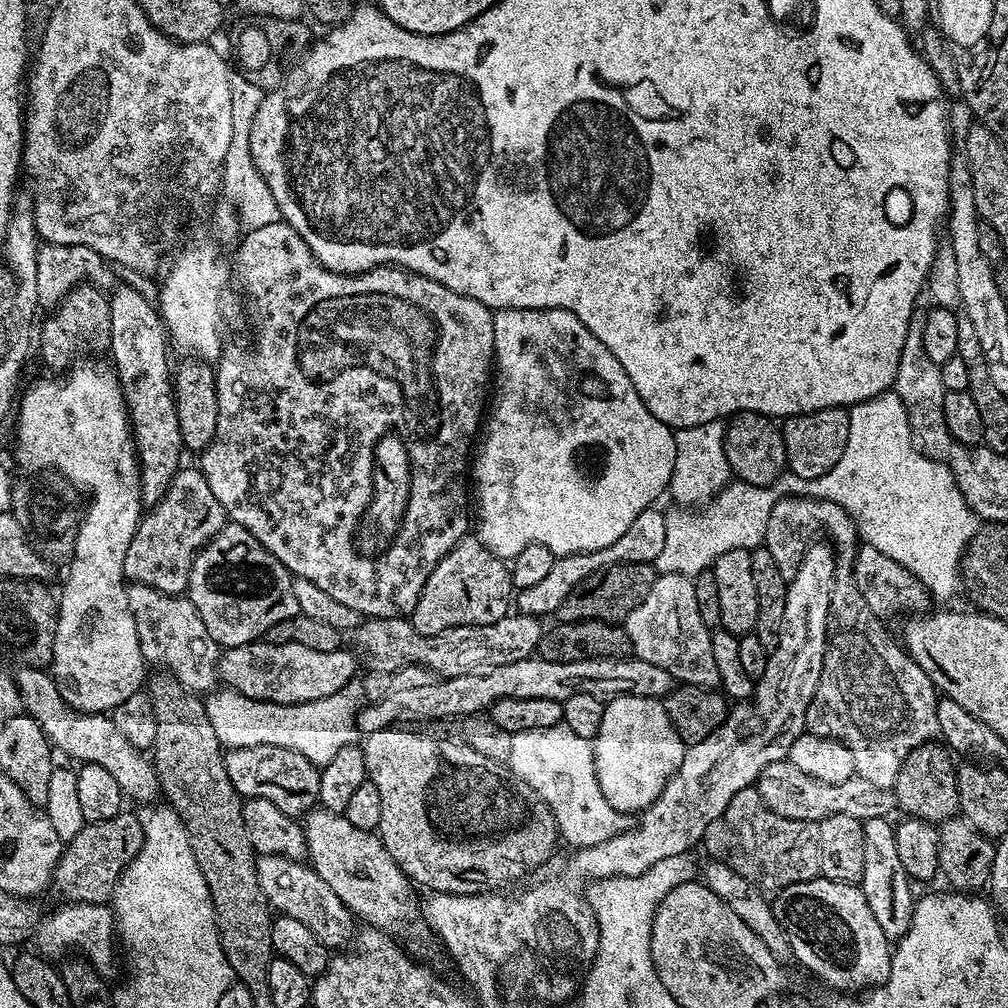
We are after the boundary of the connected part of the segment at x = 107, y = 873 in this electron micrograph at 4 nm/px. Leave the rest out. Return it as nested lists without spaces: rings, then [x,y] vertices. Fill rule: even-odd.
[[[122,810],[114,818],[106,818],[102,822],[85,824],[72,839],[64,845],[60,854],[60,860],[52,872],[51,891],[56,891],[61,896],[61,901],[70,904],[108,904],[112,899],[112,891],[120,880],[120,875],[130,866],[132,859],[142,850],[144,835],[142,834],[142,822],[135,811]]]

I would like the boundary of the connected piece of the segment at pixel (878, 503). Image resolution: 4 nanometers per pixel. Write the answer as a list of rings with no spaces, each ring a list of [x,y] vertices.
[[[889,390],[883,392],[880,396],[871,396],[868,400],[863,400],[861,404],[851,405],[850,411],[848,413],[850,418],[850,438],[846,442],[846,450],[842,450],[842,458],[835,463],[826,474],[820,478],[808,479],[801,478],[798,474],[794,474],[790,471],[785,471],[783,475],[779,476],[772,484],[768,485],[756,485],[746,483],[744,481],[733,481],[732,485],[727,486],[728,480],[733,479],[732,471],[730,470],[730,462],[726,460],[726,446],[724,445],[724,430],[726,427],[724,420],[711,420],[710,422],[702,422],[698,426],[686,426],[685,428],[675,429],[676,434],[676,453],[674,454],[674,470],[672,471],[672,480],[668,484],[667,491],[672,492],[672,496],[680,504],[708,504],[712,499],[714,501],[706,510],[706,514],[702,512],[688,512],[686,510],[668,510],[665,513],[666,516],[666,545],[663,546],[661,554],[656,559],[654,565],[657,573],[659,575],[664,575],[666,573],[676,573],[679,576],[686,576],[689,578],[695,578],[696,575],[707,571],[718,557],[726,553],[728,550],[732,549],[746,549],[748,551],[753,550],[753,548],[761,547],[764,544],[764,538],[766,534],[766,527],[769,526],[770,514],[773,513],[774,506],[780,499],[791,498],[794,496],[804,496],[810,500],[815,500],[818,498],[820,502],[827,502],[829,505],[843,508],[849,516],[852,517],[854,521],[855,531],[858,533],[860,531],[860,540],[865,544],[877,547],[878,550],[886,554],[887,557],[892,558],[895,562],[900,563],[925,585],[928,591],[933,597],[938,601],[948,600],[952,595],[955,594],[956,588],[961,587],[960,582],[960,560],[964,556],[964,551],[966,546],[974,538],[978,527],[978,518],[970,510],[970,506],[962,498],[962,494],[958,490],[958,486],[954,482],[954,478],[950,474],[950,470],[944,464],[937,464],[935,460],[929,460],[923,452],[920,451],[919,447],[914,443],[912,438],[912,431],[910,430],[910,422],[908,421],[908,415],[906,414],[906,406],[902,406],[902,398],[898,398],[898,394],[895,390]]]

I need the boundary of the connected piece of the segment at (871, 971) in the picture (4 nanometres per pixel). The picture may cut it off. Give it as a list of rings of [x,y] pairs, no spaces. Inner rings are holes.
[[[823,878],[807,880],[783,888],[771,905],[788,936],[795,963],[809,968],[822,983],[837,988],[837,993],[860,994],[887,980],[893,949],[859,886]]]

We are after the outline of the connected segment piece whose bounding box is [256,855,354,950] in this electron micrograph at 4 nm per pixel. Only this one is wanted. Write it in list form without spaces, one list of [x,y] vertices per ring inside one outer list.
[[[285,856],[256,857],[258,870],[258,886],[262,886],[262,894],[266,894],[268,905],[279,915],[298,918],[298,922],[310,926],[314,934],[318,934],[320,941],[330,950],[340,950],[353,939],[354,917],[348,907],[318,878],[318,874],[307,863],[291,860]]]

